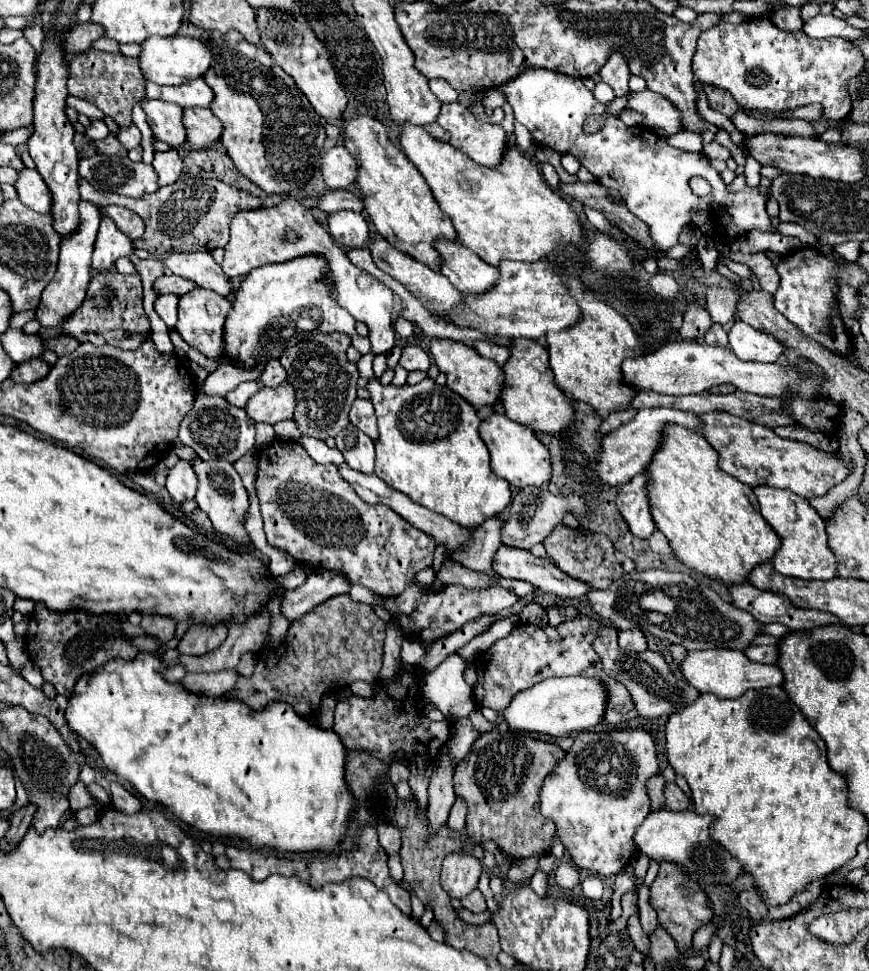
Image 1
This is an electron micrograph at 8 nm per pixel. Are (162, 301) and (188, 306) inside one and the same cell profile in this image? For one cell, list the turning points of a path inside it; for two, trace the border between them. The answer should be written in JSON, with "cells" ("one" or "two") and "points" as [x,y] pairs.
{"cells":"two","points":[[173,330],[176,326],[176,321],[178,320],[178,305],[180,297]]}

